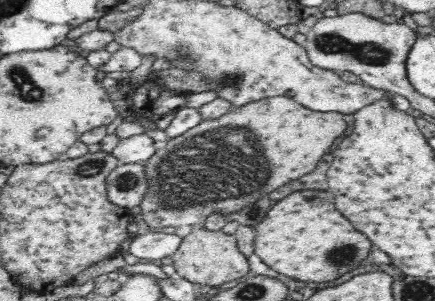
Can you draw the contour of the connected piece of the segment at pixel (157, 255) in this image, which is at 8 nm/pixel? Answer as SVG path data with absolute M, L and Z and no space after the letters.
M147 232L135 238L128 248L128 252L138 259L163 259L172 257L179 249L183 237L173 233Z

